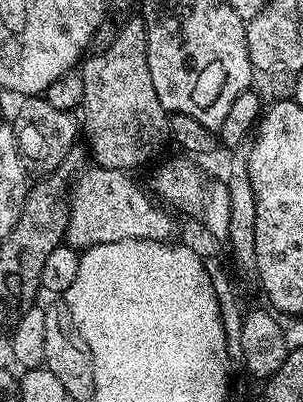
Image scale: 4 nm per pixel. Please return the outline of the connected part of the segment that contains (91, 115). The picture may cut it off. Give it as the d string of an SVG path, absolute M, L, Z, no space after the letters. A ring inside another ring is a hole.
M141 17L128 19L107 50L91 53L81 63L80 73L84 80L80 118L82 114L84 138L90 141L93 161L109 170L127 172L133 171L133 166L144 165L168 142L170 114L160 104L160 96L156 96L152 84L152 72L148 72L146 24Z

